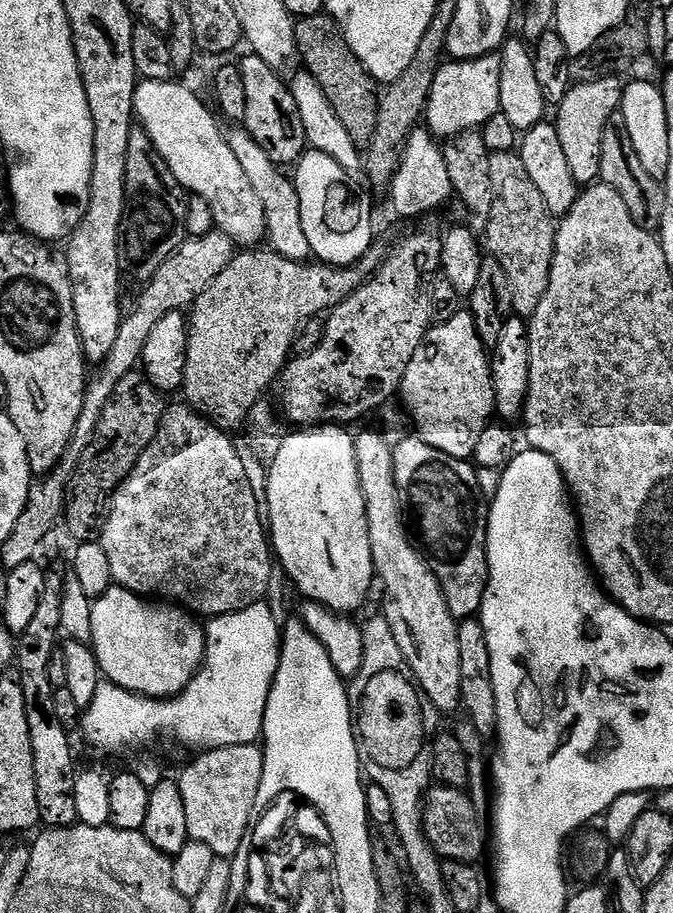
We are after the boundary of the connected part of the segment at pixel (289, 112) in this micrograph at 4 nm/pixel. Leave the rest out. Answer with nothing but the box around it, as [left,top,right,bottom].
[238,54,308,165]

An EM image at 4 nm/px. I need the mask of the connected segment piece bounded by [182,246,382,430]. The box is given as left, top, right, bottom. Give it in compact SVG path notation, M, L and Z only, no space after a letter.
M376 246L358 263L347 268L282 258L271 250L256 251L260 250L237 251L230 266L226 266L226 270L222 270L222 274L218 274L218 278L214 278L206 290L202 290L190 309L182 396L188 407L225 430L243 429L249 423L253 406L267 393L264 391L271 384L273 387L277 383L285 364L293 355L292 347L300 327L307 321L323 317L347 296L357 292L382 263L382 252Z

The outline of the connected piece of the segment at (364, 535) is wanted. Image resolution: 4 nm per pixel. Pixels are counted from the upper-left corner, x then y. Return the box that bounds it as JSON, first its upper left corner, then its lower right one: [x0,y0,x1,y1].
[266,424,376,614]

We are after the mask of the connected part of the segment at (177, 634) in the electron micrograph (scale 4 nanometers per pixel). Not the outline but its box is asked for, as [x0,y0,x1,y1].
[61,578,205,700]

